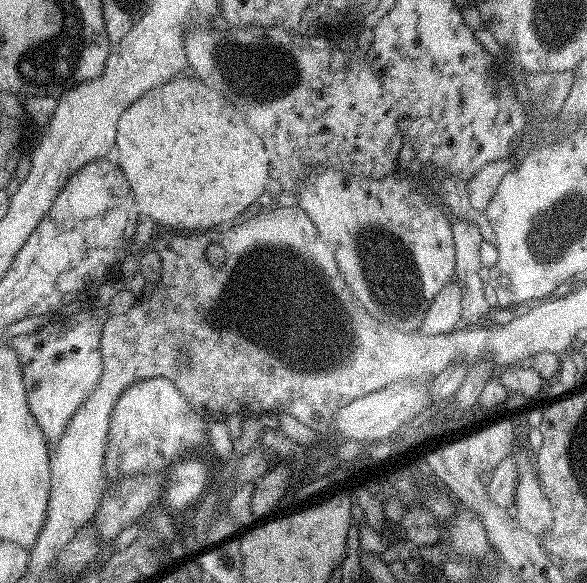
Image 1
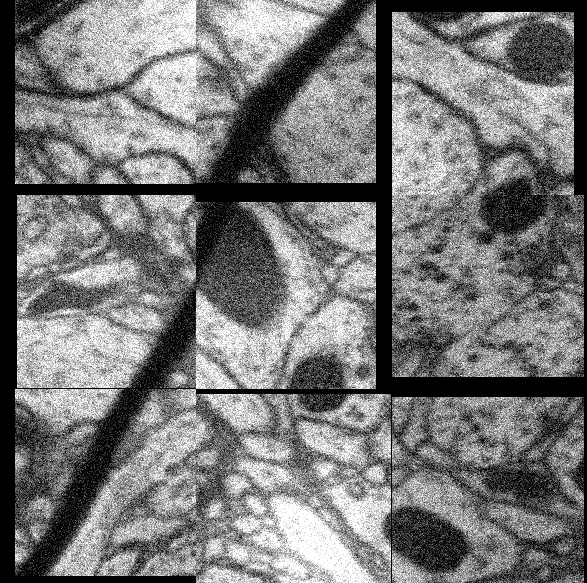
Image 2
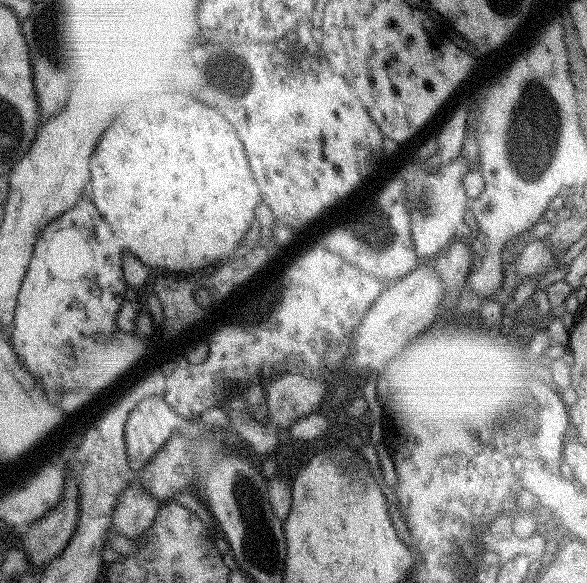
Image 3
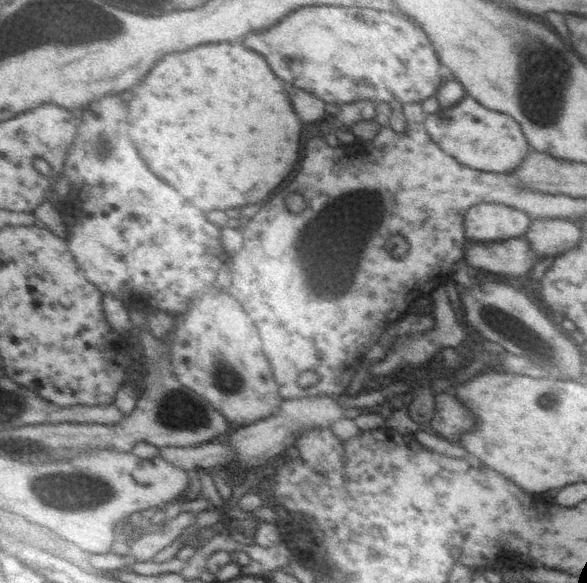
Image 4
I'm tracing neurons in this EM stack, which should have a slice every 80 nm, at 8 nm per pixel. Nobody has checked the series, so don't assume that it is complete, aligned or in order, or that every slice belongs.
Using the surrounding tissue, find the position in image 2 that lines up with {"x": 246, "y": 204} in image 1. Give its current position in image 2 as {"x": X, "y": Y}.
{"x": 315, "y": 229}

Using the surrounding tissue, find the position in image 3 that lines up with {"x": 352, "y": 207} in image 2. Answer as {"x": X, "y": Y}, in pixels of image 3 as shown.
{"x": 211, "y": 202}

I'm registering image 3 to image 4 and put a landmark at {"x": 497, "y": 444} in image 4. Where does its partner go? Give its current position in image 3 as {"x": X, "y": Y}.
{"x": 362, "y": 523}

